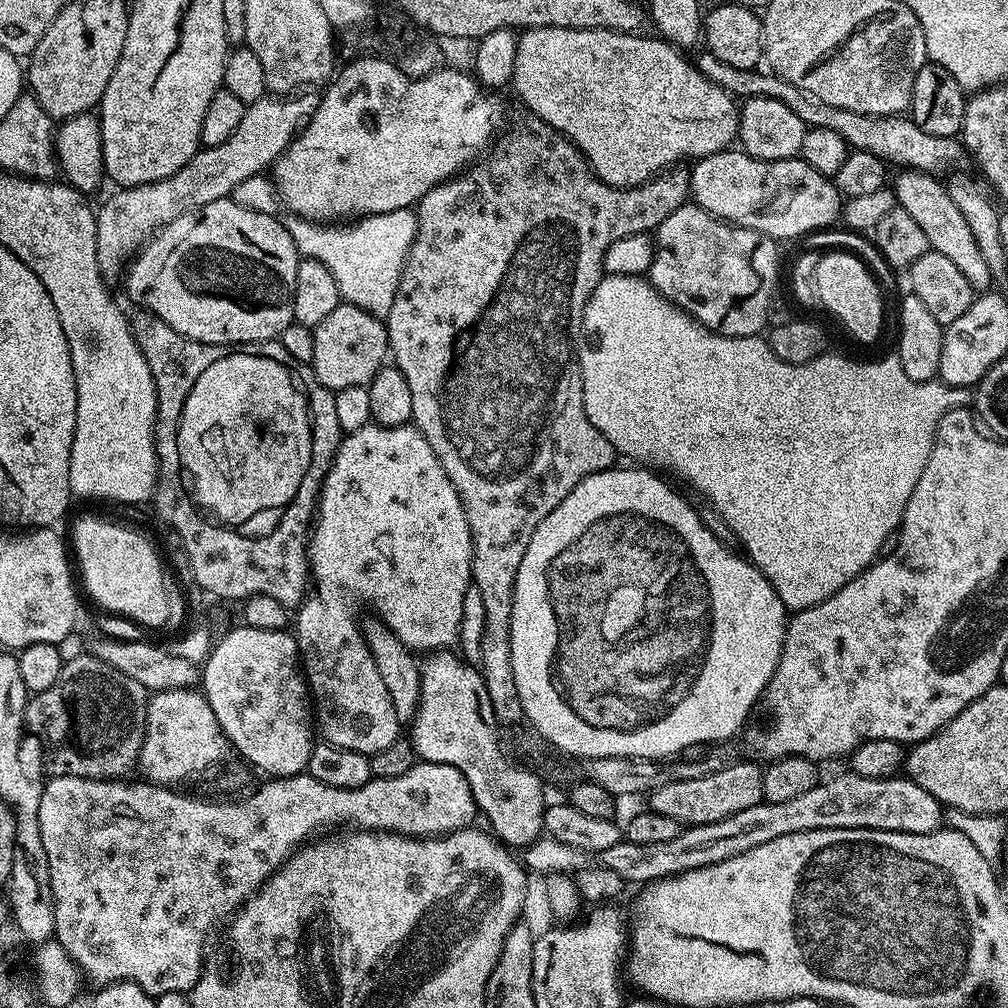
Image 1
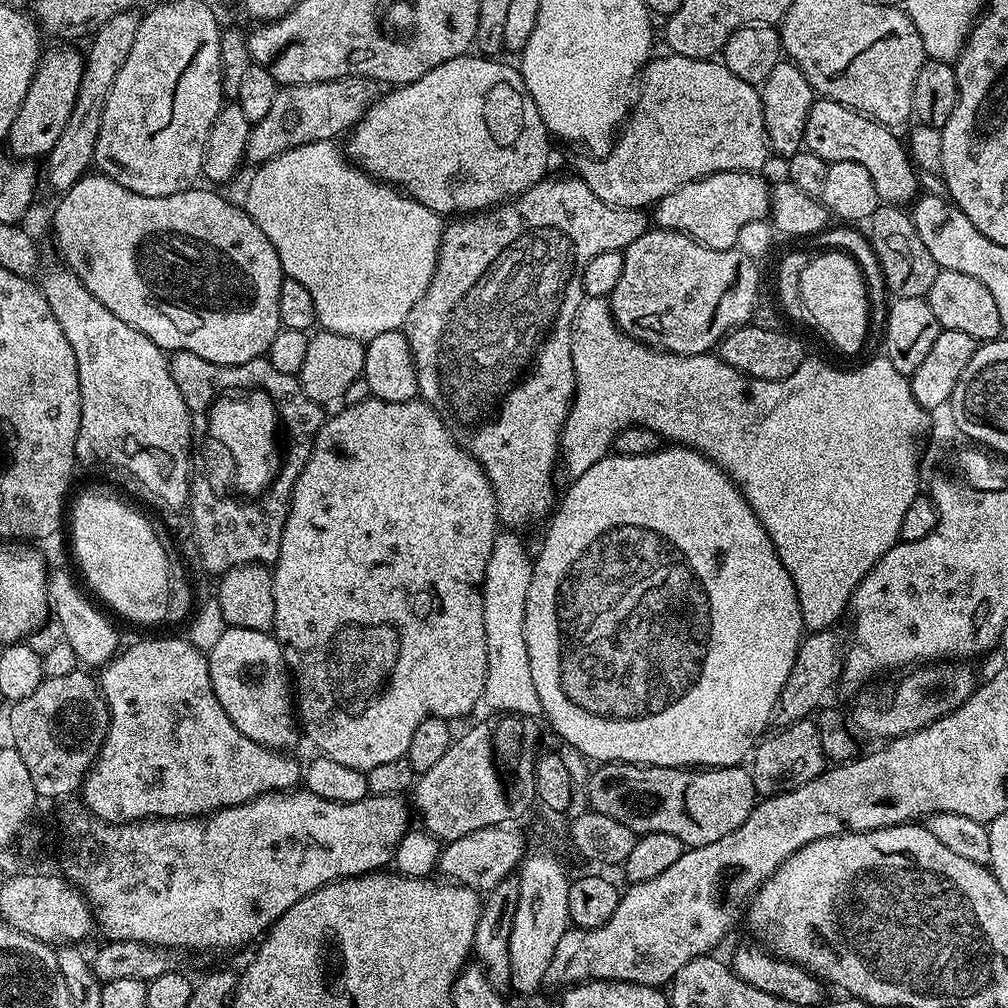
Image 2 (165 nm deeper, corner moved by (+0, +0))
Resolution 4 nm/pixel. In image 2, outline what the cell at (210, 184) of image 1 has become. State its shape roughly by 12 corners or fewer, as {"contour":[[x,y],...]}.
{"contour":[[347,76],[281,87],[246,146],[252,166],[335,141],[377,99]]}

